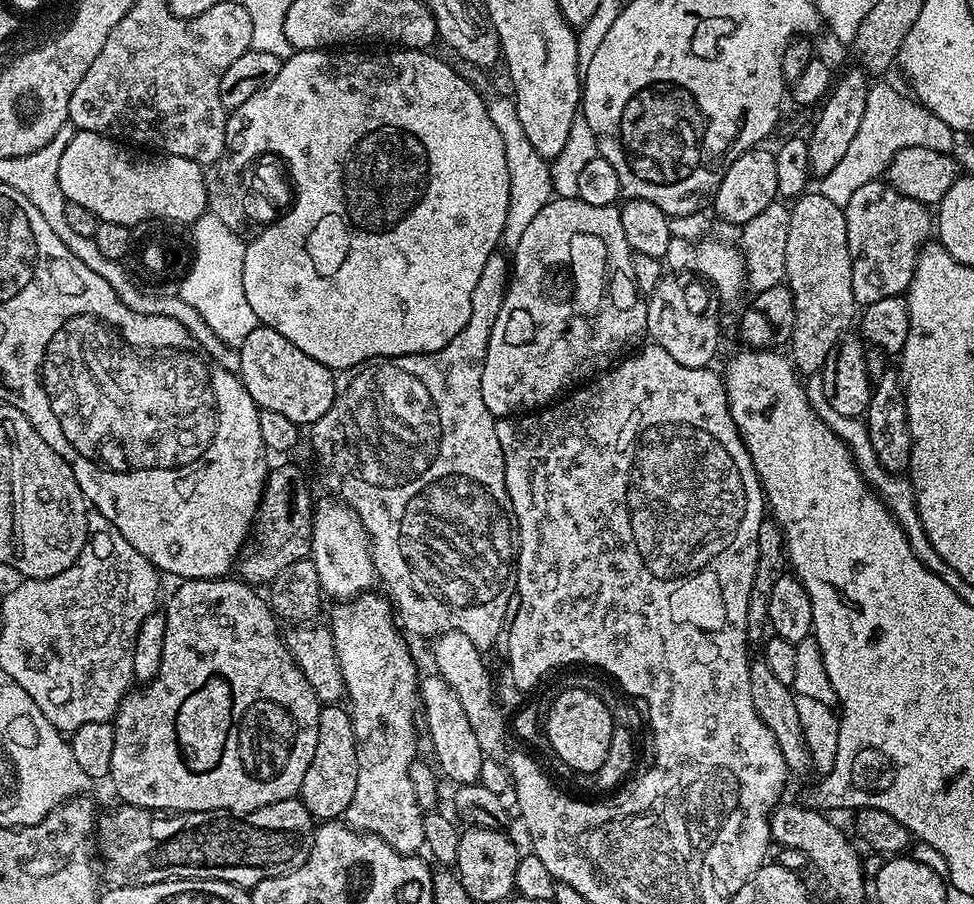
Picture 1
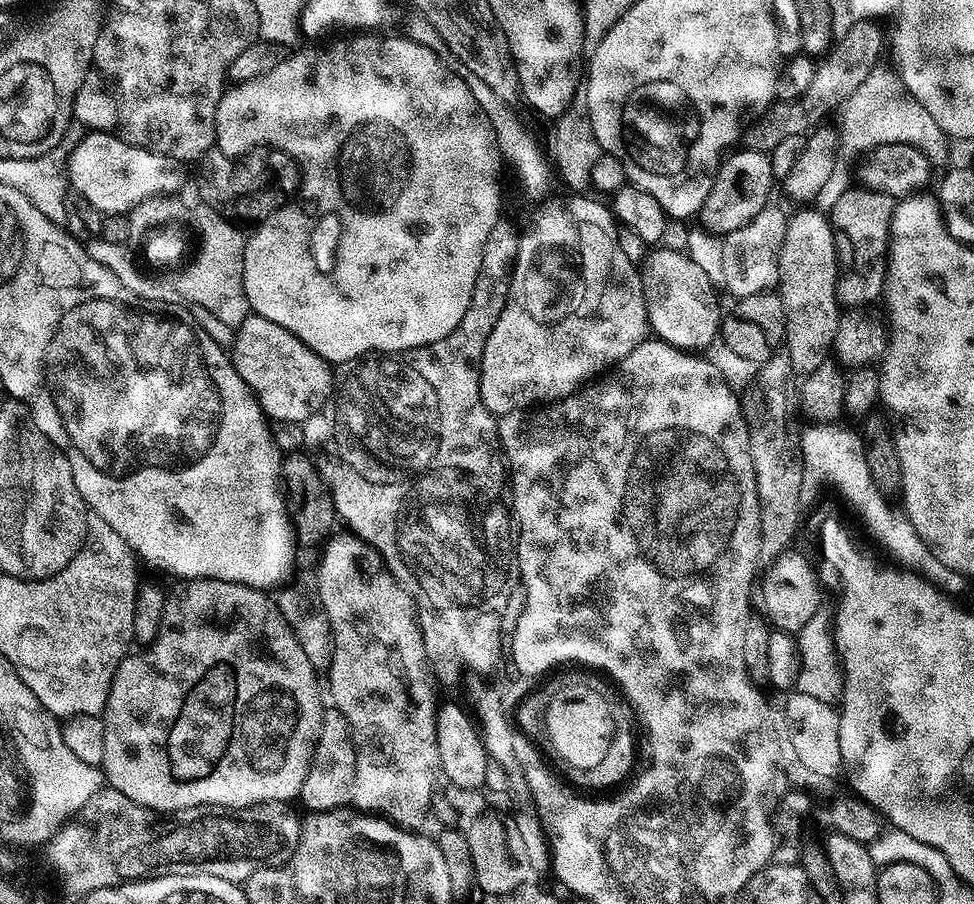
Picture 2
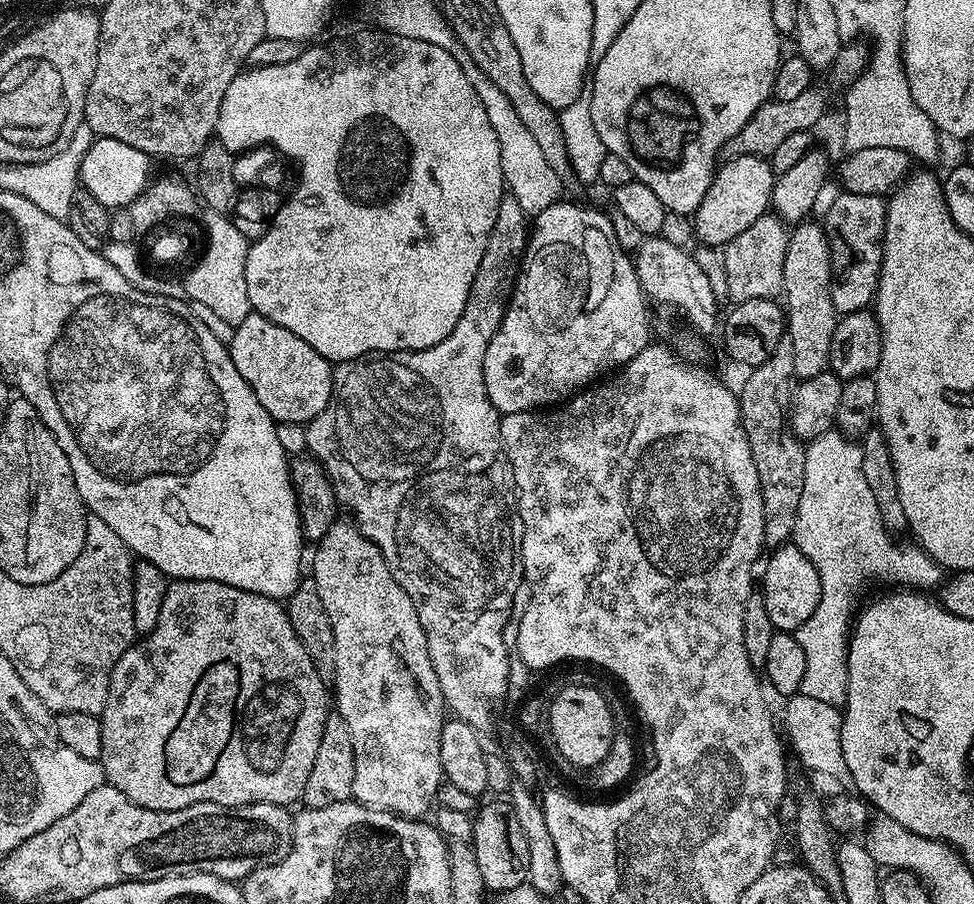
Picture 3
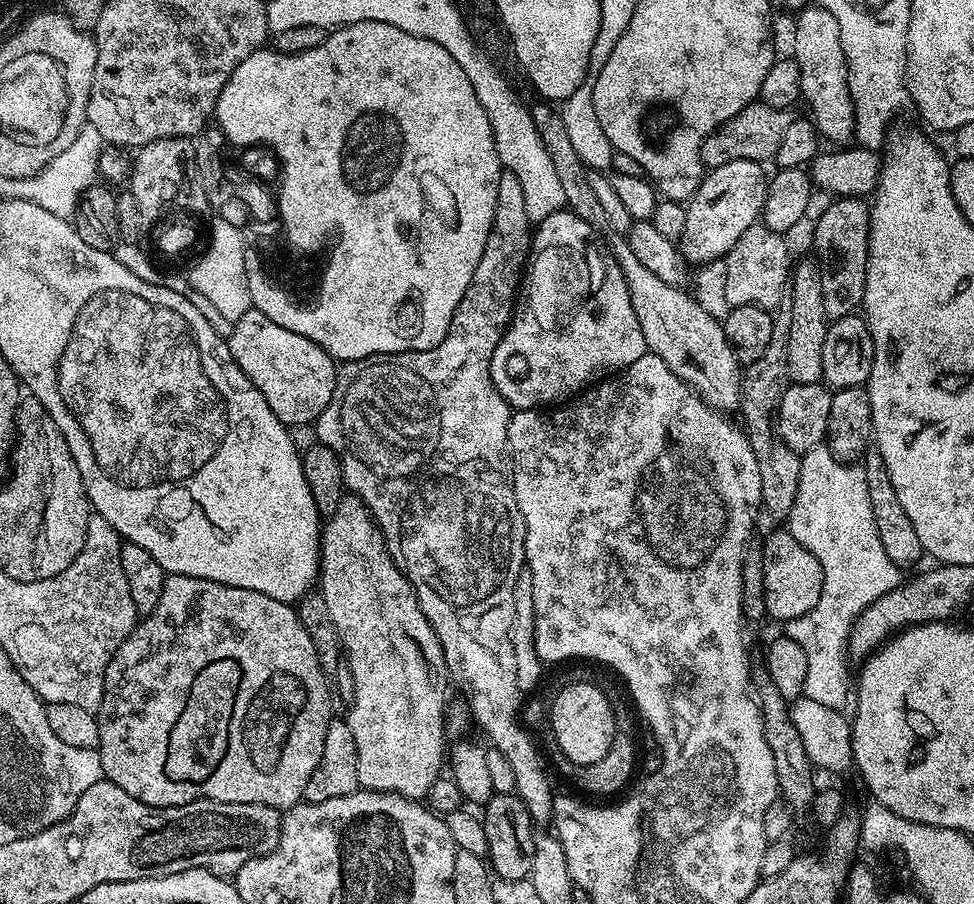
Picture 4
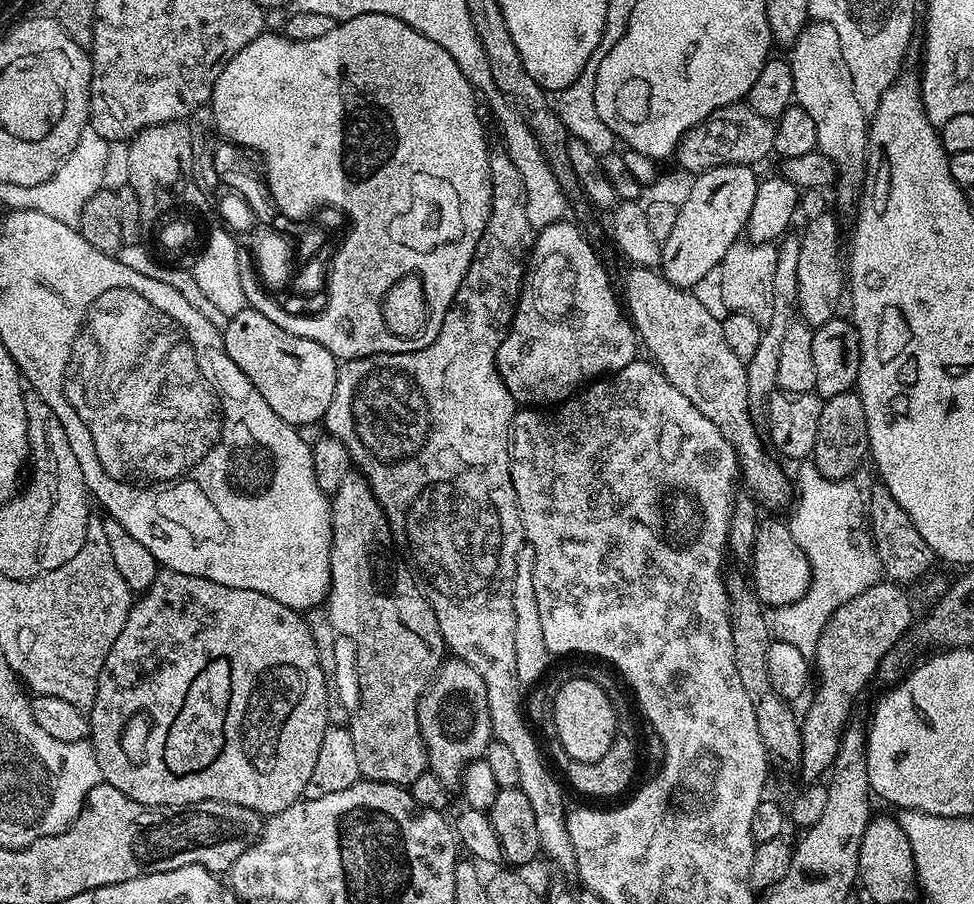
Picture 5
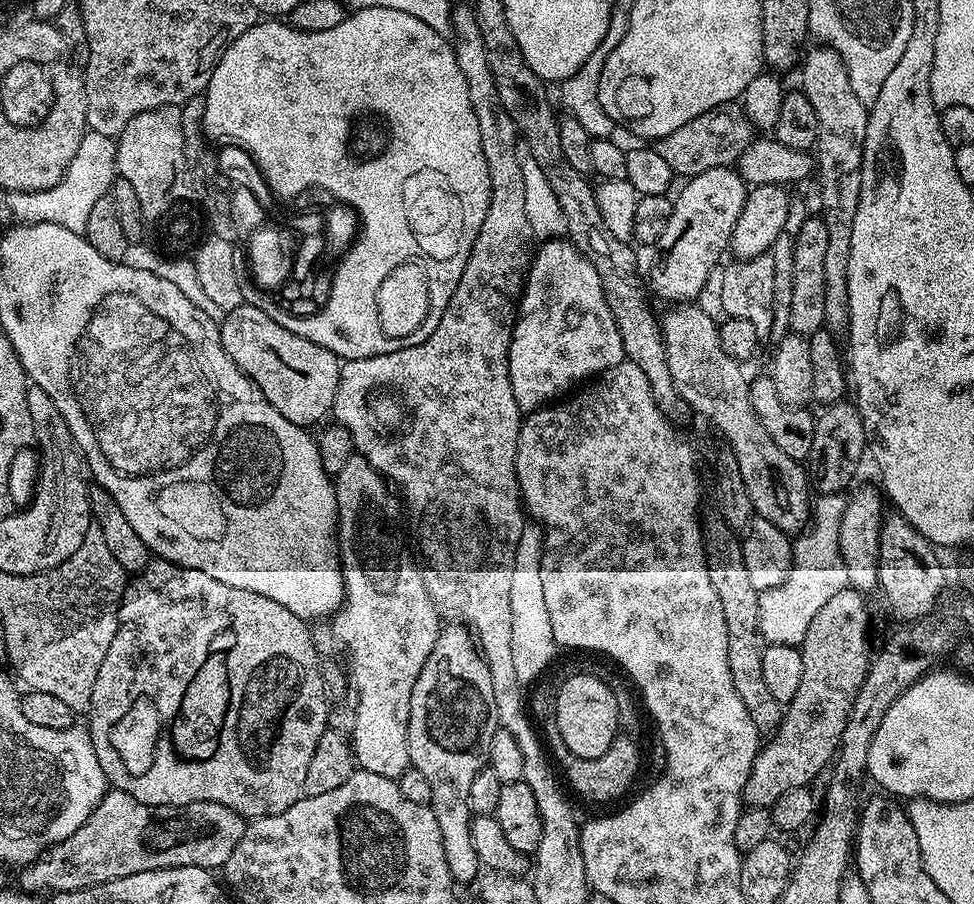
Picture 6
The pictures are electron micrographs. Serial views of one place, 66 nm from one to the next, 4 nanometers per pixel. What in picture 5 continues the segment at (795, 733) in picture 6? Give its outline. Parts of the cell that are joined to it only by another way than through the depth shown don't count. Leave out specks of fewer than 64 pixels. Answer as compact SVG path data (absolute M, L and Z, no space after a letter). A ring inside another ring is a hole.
M895 582L870 586L841 606L822 630L814 657L815 671L816 668L820 671L820 685L808 713L803 713L800 726L804 749L799 775L805 776L805 781L819 781L831 769L842 734L850 723L848 715L852 712L852 703L871 682L872 676L874 680L879 673L882 658L886 658L888 651L912 627L914 615L908 591L905 585Z

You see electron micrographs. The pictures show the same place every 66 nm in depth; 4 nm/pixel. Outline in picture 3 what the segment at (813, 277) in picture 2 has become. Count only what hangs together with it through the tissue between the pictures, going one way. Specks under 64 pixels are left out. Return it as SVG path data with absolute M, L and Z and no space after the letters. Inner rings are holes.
M801 222L791 229L786 246L786 262L782 266L786 342L794 358L794 377L800 380L812 380L814 374L822 374L828 368L830 342L834 338L838 319L830 298L834 269L828 238L819 223L812 223L816 222Z

